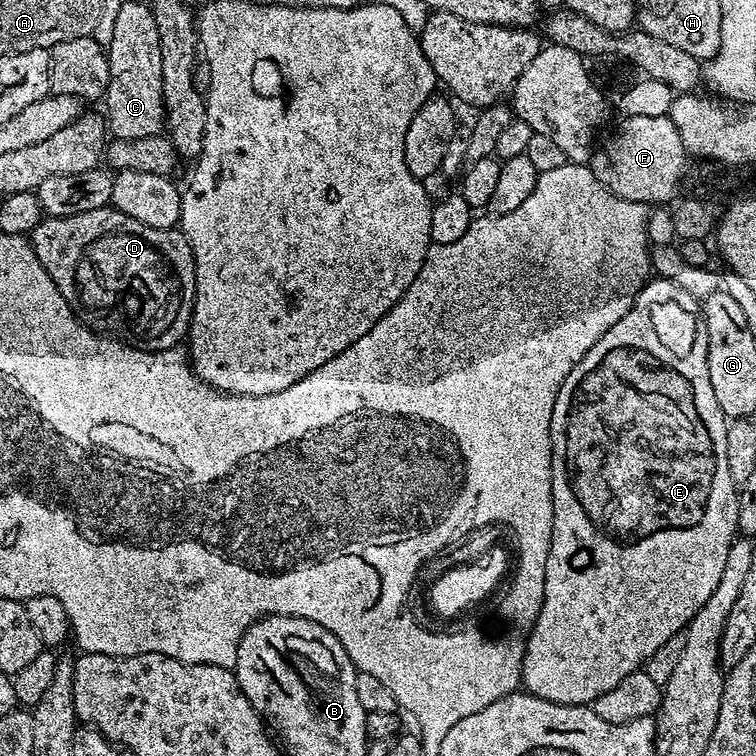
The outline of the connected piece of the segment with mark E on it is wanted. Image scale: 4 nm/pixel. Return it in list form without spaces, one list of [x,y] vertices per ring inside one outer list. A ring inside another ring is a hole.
[[[649,279],[636,295],[630,310],[626,310],[626,314],[618,318],[618,322],[614,322],[614,326],[610,326],[610,330],[606,330],[606,334],[602,334],[590,350],[586,350],[586,358],[570,370],[554,402],[554,414],[550,418],[554,526],[550,554],[546,558],[546,590],[542,610],[524,647],[520,675],[523,691],[555,704],[591,705],[598,694],[606,694],[606,690],[618,686],[626,674],[641,671],[650,654],[664,645],[672,631],[687,628],[690,618],[702,610],[702,605],[718,587],[718,578],[722,578],[722,570],[726,566],[726,554],[730,554],[730,546],[738,536],[738,486],[730,482],[730,470],[726,466],[728,426],[722,406],[718,406],[718,398],[714,398],[714,386],[710,386],[708,335],[702,319],[701,301],[686,294],[686,290],[674,282]]]

